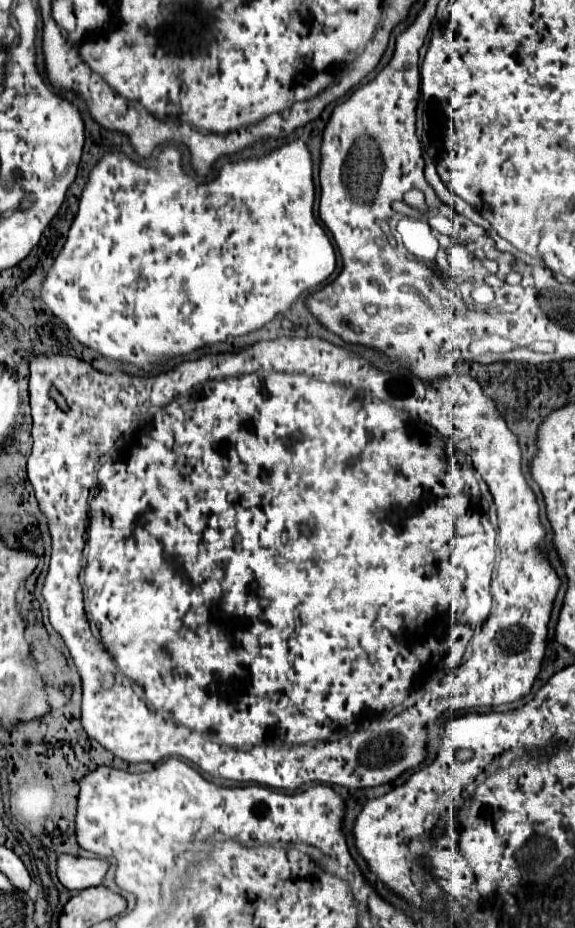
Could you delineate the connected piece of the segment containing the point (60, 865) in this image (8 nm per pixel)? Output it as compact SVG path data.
M60 855L56 863L56 875L68 891L82 891L86 887L96 887L102 883L108 871L108 861Z

